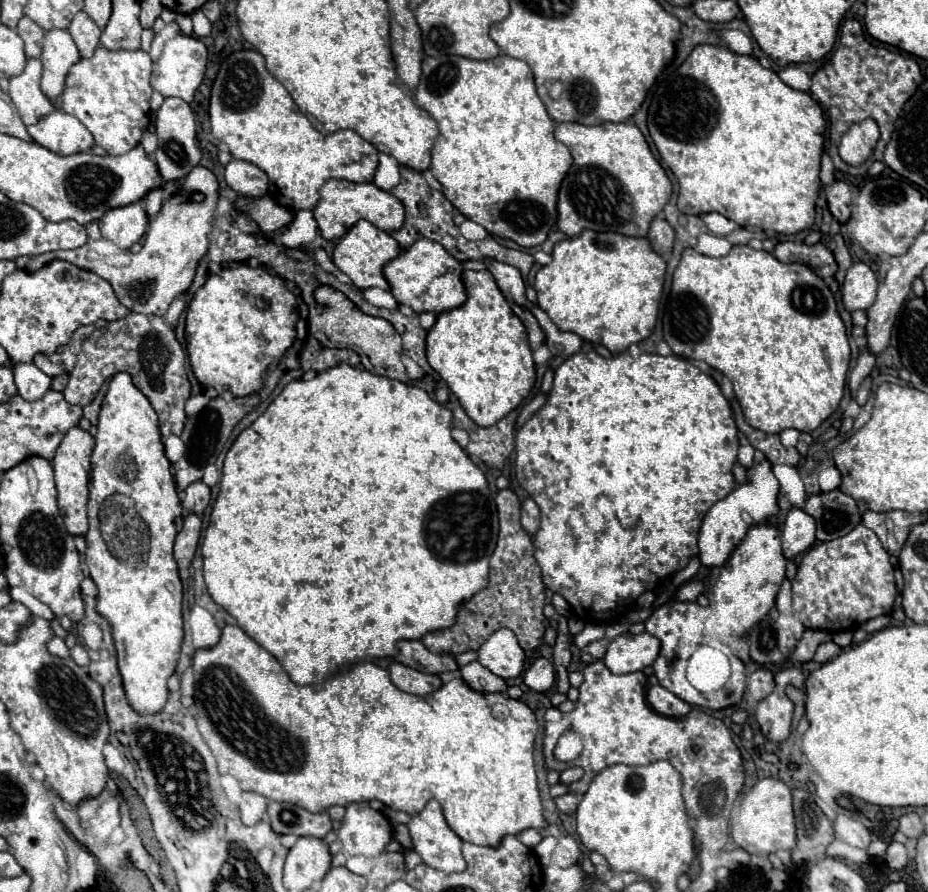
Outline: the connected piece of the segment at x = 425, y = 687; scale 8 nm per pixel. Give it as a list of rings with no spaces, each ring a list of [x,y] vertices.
[[[391,662],[389,666],[389,674],[391,674],[391,680],[393,684],[403,690],[403,692],[409,692],[409,694],[429,694],[433,690],[437,690],[441,686],[441,678],[439,676],[433,676],[433,674],[423,674],[419,670],[413,670],[405,664],[399,664],[399,662]]]

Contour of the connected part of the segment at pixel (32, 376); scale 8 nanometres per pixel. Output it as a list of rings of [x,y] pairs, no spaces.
[[[33,362],[15,364],[13,376],[15,376],[15,386],[19,396],[23,396],[29,402],[39,400],[49,390],[49,384],[51,384],[51,378],[43,374]]]

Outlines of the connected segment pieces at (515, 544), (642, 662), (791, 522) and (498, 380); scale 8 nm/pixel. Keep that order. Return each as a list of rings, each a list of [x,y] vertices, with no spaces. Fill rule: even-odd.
[[[501,490],[495,498],[497,510],[499,510],[499,540],[495,546],[495,552],[489,560],[489,584],[481,592],[477,592],[471,600],[467,600],[459,614],[457,622],[451,628],[429,632],[423,636],[423,644],[431,652],[449,652],[453,656],[467,652],[467,650],[479,650],[479,646],[489,638],[489,634],[509,628],[515,632],[519,646],[523,650],[533,650],[549,626],[547,618],[543,616],[545,606],[545,586],[541,582],[541,568],[537,566],[533,558],[533,542],[531,536],[525,532],[525,528],[519,522],[519,508],[521,502],[511,490]]]
[[[647,632],[621,634],[611,640],[603,662],[613,674],[629,674],[651,666],[659,650],[661,642],[657,642],[657,638]]]
[[[793,506],[781,528],[781,544],[787,560],[803,554],[815,544],[815,522],[803,508]]]
[[[467,270],[463,274],[463,282],[467,290],[467,302],[459,308],[447,310],[437,316],[435,326],[427,334],[427,360],[429,366],[447,382],[447,386],[451,388],[451,392],[457,396],[459,404],[467,412],[467,416],[479,426],[493,426],[509,412],[513,412],[517,406],[521,406],[525,398],[529,398],[537,380],[533,350],[529,346],[529,338],[523,322],[513,314],[505,296],[497,288],[491,272]]]

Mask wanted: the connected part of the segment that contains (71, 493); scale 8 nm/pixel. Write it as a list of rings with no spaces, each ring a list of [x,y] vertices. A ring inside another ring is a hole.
[[[79,426],[71,428],[65,438],[61,440],[57,454],[53,458],[53,470],[55,470],[55,484],[59,492],[59,510],[63,514],[65,528],[73,536],[85,536],[87,532],[87,502],[89,502],[89,472],[91,472],[91,454],[93,454],[95,440],[87,430],[81,430]]]

